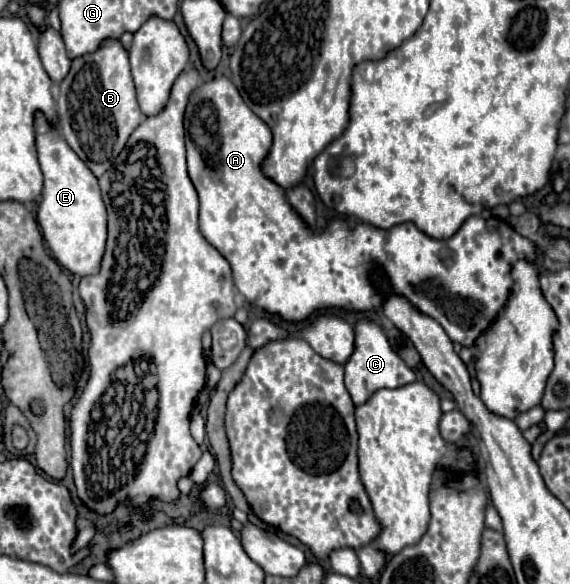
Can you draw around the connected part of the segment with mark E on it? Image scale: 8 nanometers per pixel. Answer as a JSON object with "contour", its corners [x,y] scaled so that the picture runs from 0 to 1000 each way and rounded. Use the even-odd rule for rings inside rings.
{"contour":[[[65,197],[65,259],[79,303],[65,378],[93,440],[128,471],[153,474],[160,467],[174,467],[174,447],[181,447],[188,413],[188,361],[177,341],[170,303],[75,197]]]}

